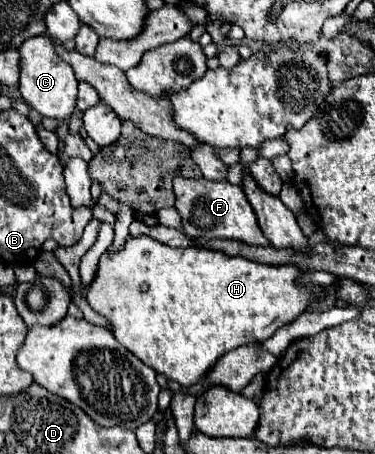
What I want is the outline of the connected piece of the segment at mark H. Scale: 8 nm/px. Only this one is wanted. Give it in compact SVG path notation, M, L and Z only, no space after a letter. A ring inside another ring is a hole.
M142 235L128 237L126 247L120 253L102 255L96 279L88 289L88 303L112 323L118 343L122 343L156 373L164 373L182 387L190 387L198 383L224 353L240 345L266 341L282 325L292 323L302 311L306 311L310 303L326 297L320 285L300 285L298 279L302 273L304 271L296 265L262 265L204 247L174 249ZM142 283L148 285L146 291L140 291Z

